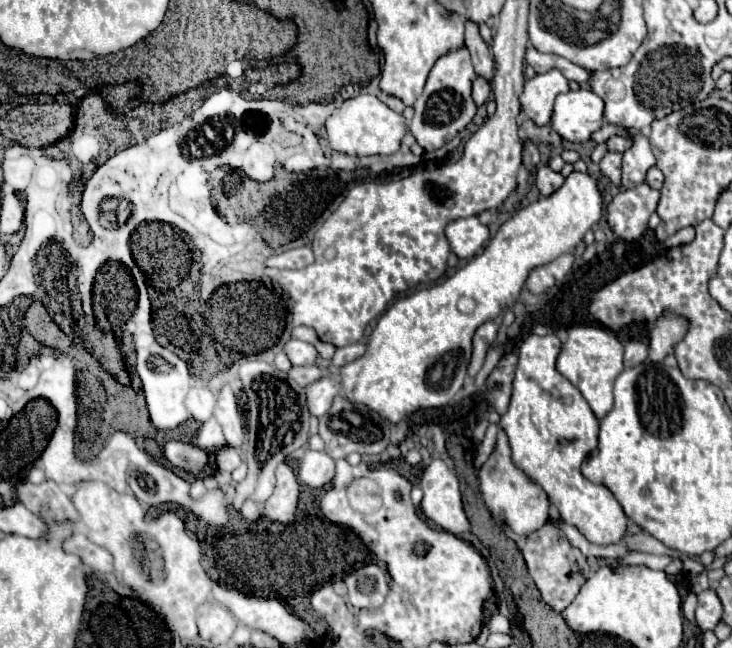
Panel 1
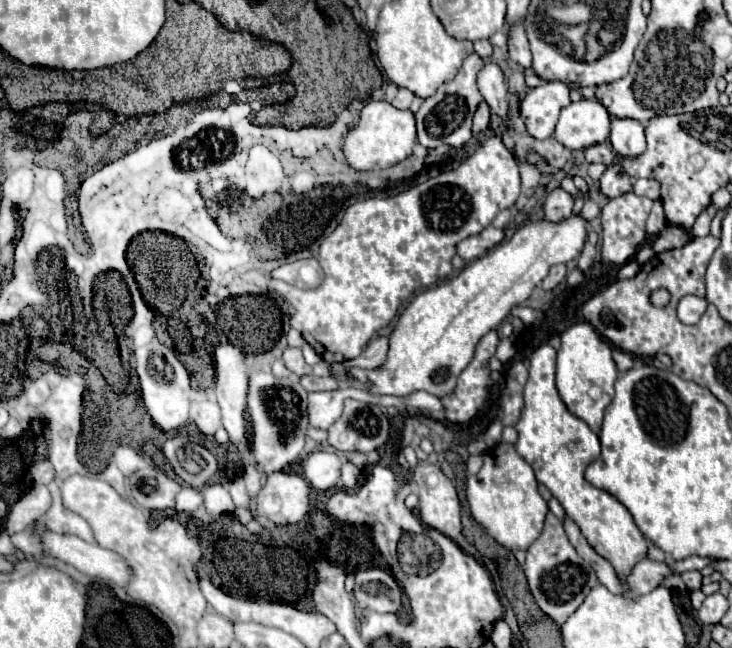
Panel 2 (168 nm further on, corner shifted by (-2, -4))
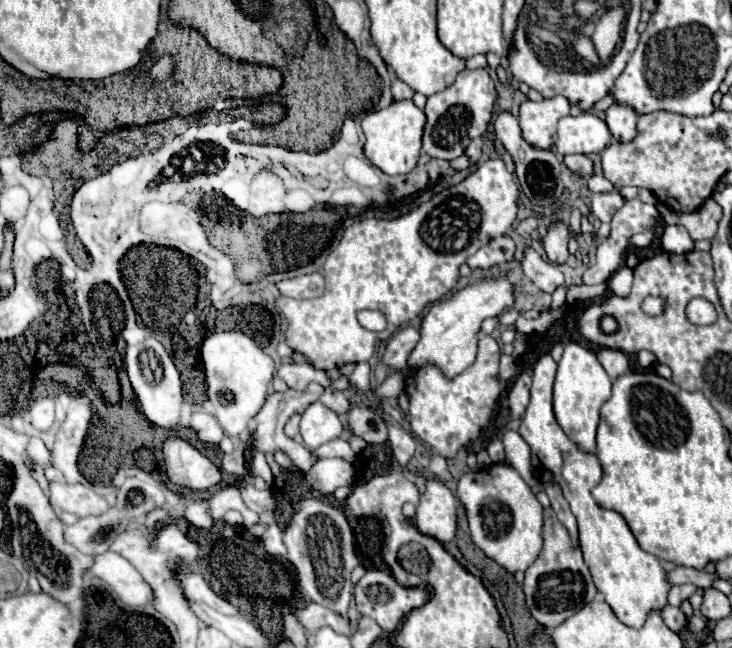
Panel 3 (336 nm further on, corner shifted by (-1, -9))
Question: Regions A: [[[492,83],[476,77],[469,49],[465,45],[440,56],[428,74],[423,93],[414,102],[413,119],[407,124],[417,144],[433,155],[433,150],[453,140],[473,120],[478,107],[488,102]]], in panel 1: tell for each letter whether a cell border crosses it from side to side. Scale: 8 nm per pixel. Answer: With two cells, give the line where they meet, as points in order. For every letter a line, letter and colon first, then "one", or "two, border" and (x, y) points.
A: two, border (476, 77), (471, 85), (471, 96), (477, 107)

